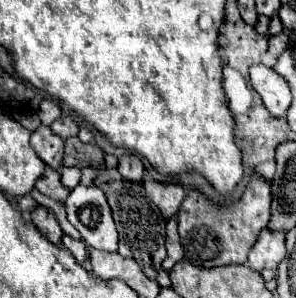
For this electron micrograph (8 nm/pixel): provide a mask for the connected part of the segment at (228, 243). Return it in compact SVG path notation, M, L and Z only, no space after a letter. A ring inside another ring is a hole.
M256 175L248 183L242 199L228 207L216 207L196 191L190 191L178 211L178 233L186 261L196 267L220 267L220 265L244 265L248 251L270 219L270 185Z

